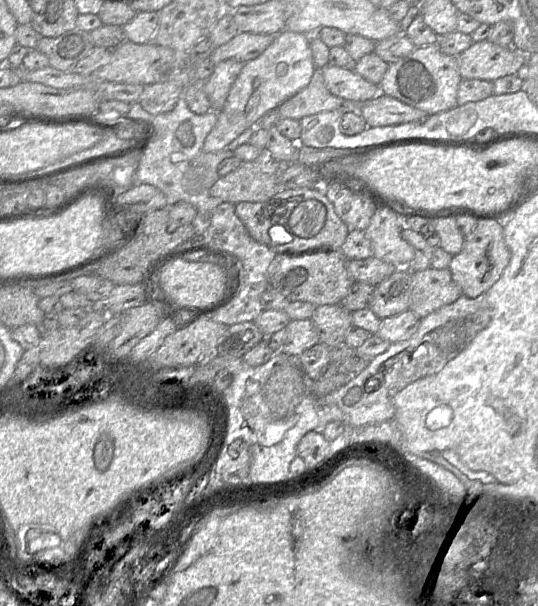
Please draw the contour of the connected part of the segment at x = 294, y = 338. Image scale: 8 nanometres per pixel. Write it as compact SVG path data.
M311 319L291 320L285 327L287 339L281 351L290 355L301 355L320 343L319 334Z

